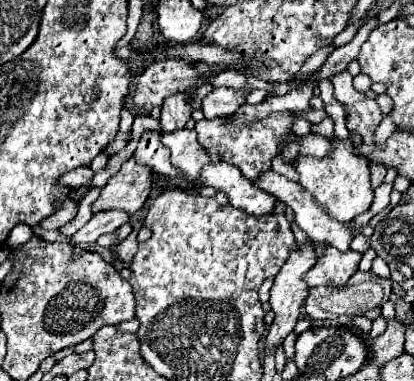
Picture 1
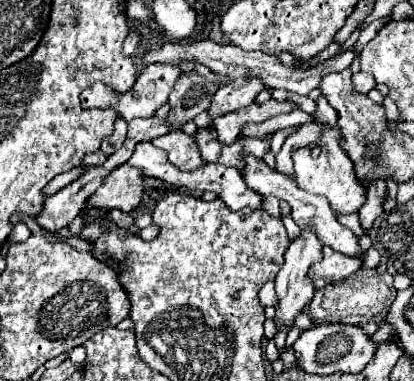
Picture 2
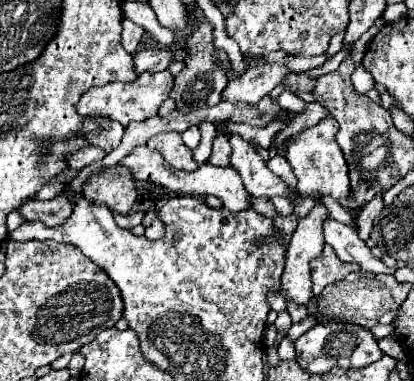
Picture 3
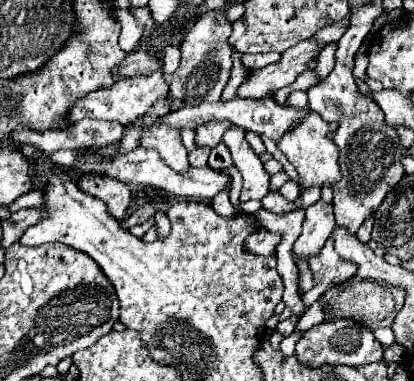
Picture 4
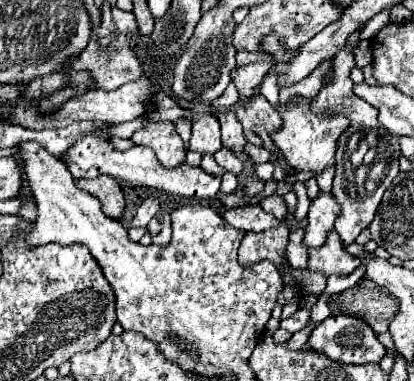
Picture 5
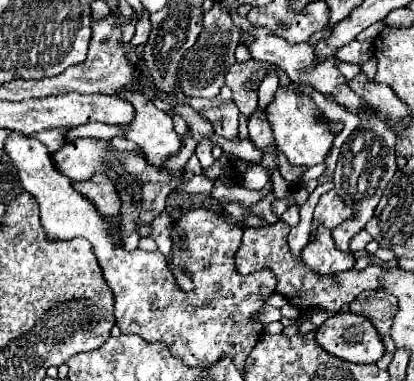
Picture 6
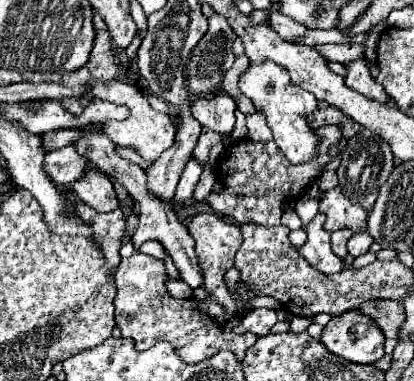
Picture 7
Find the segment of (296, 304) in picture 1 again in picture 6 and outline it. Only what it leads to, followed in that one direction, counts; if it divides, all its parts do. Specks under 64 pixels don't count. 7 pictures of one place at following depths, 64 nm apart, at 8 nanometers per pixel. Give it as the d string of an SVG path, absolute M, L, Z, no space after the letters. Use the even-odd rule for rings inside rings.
M330 190L320 198L320 202L318 202L316 210L314 210L314 222L312 224L314 224L314 228L320 226L320 224L338 226L344 220L350 220L354 216L356 216L356 210L346 206L344 200L334 190Z

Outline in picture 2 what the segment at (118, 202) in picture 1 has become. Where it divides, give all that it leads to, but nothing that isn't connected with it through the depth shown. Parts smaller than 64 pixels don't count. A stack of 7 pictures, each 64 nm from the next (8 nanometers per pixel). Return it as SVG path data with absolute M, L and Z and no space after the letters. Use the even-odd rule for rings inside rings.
M122 164L112 170L102 186L88 198L94 208L118 208L122 212L132 212L142 200L142 174L130 164Z

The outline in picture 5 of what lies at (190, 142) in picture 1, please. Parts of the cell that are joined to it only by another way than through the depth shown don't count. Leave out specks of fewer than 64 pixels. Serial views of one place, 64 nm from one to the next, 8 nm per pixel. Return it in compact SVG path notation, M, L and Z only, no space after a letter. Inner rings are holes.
M146 122L130 136L130 140L138 146L152 148L164 168L176 168L186 158L186 148L174 128L174 122Z

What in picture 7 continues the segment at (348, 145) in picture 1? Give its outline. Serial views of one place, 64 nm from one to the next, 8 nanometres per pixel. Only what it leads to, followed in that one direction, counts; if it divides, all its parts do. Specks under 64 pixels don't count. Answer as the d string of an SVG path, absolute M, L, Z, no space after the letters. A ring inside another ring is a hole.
M264 60L260 64L250 62L246 72L240 76L240 90L246 98L250 98L254 102L256 112L266 116L266 124L272 130L274 142L278 144L278 148L284 152L284 156L292 164L308 162L316 156L318 138L312 134L312 130L306 122L306 114L314 112L318 108L318 100L308 90L292 84L292 80L284 68L280 68L278 64L274 64L270 60Z

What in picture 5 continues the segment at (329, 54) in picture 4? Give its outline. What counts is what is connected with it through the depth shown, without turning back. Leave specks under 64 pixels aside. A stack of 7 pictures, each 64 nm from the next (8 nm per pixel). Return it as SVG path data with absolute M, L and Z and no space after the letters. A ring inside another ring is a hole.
M332 60L330 62L324 62L324 66L316 68L312 72L312 76L300 80L298 84L281 88L279 91L280 103L285 104L292 96L304 96L308 100L314 100L318 96L320 88L322 88L322 82L320 82L322 80L322 74L326 74L326 70L330 70L330 64L332 64Z

